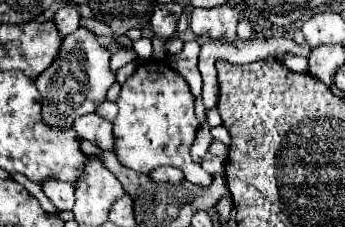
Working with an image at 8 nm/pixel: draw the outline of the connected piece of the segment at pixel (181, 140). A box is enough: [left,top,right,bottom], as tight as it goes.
[113,61,211,185]

